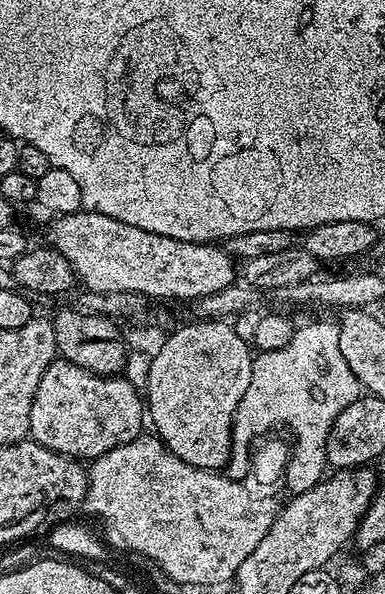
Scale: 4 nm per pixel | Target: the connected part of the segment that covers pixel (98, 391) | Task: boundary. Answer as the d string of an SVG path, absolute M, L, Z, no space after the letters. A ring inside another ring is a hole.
M55 362L40 378L38 393L34 396L29 432L38 432L46 440L45 448L54 444L51 452L66 448L63 456L76 458L79 452L98 452L101 456L116 446L126 444L143 435L144 400L125 378L107 378L91 374L80 366ZM114 404L118 404L118 432L114 432ZM62 420L62 424L58 424Z

